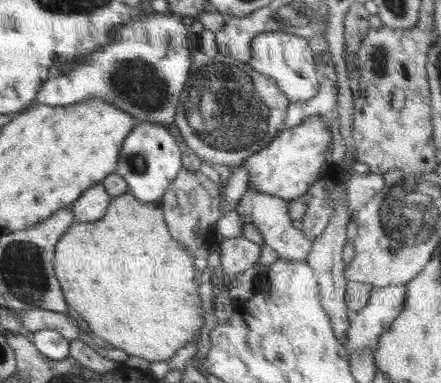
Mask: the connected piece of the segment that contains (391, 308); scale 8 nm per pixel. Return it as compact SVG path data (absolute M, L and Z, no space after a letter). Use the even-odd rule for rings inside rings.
M407 284L391 285L387 287L374 287L370 295L369 303L361 310L351 315L349 328L347 329L344 348L349 356L356 350L366 350L366 348L376 348L378 338L390 330L391 323L398 317L407 302Z

